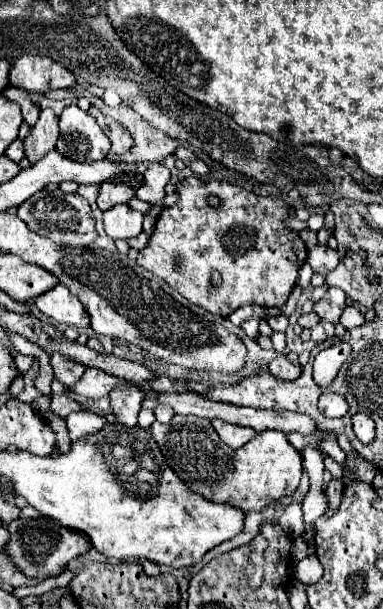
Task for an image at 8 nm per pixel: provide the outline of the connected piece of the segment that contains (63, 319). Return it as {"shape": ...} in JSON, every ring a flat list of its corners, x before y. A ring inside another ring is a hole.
{"shape":[[56,284,46,294,40,294,38,298,34,298,34,306,58,324,66,324,78,330,84,330,90,326,90,318,82,302,74,294,70,294,70,290,62,284]]}

